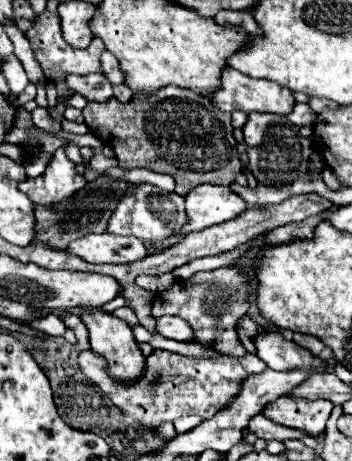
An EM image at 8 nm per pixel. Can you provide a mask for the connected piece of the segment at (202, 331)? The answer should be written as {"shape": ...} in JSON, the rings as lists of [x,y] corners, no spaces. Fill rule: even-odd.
{"shape":[[[232,264],[232,266],[210,270],[210,272],[196,272],[188,280],[176,280],[174,286],[170,286],[168,290],[158,292],[154,296],[152,316],[154,318],[160,318],[164,314],[178,316],[192,326],[193,342],[198,342],[204,348],[210,348],[218,354],[240,358],[246,354],[246,348],[242,346],[242,342],[238,338],[236,324],[242,316],[248,314],[248,308],[250,308],[248,298],[256,296],[258,278],[254,276],[254,272],[256,272],[254,268],[248,268],[248,274],[246,274],[244,268]]]}

